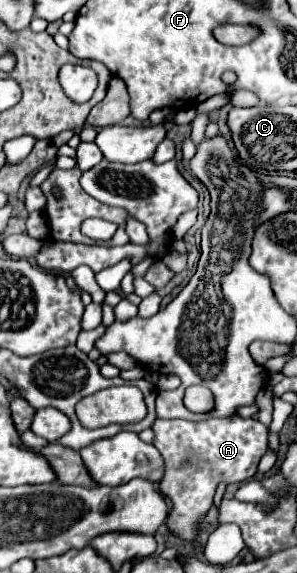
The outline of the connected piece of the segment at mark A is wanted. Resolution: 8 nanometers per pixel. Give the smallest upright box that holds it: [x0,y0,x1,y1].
[153,416,267,542]

